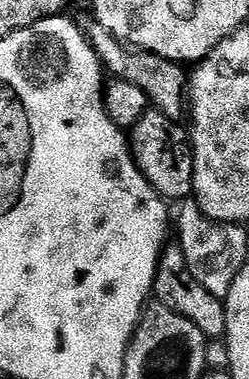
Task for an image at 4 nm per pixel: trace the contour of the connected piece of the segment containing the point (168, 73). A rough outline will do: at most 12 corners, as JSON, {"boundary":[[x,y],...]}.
{"boundary":[[94,19],[84,22],[110,78],[127,79],[150,106],[180,122],[187,69],[130,51]]}

